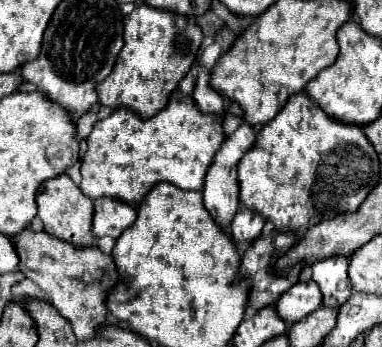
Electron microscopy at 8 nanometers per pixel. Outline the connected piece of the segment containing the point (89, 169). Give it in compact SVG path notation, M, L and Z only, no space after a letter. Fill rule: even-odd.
M181 90L171 94L167 106L155 118L143 120L133 110L119 108L109 118L99 120L85 140L87 146L81 156L83 180L79 184L81 192L95 200L93 236L119 238L137 218L133 206L137 206L157 182L171 182L181 190L201 190L205 174L225 140L221 122L223 116L201 114L195 100Z

